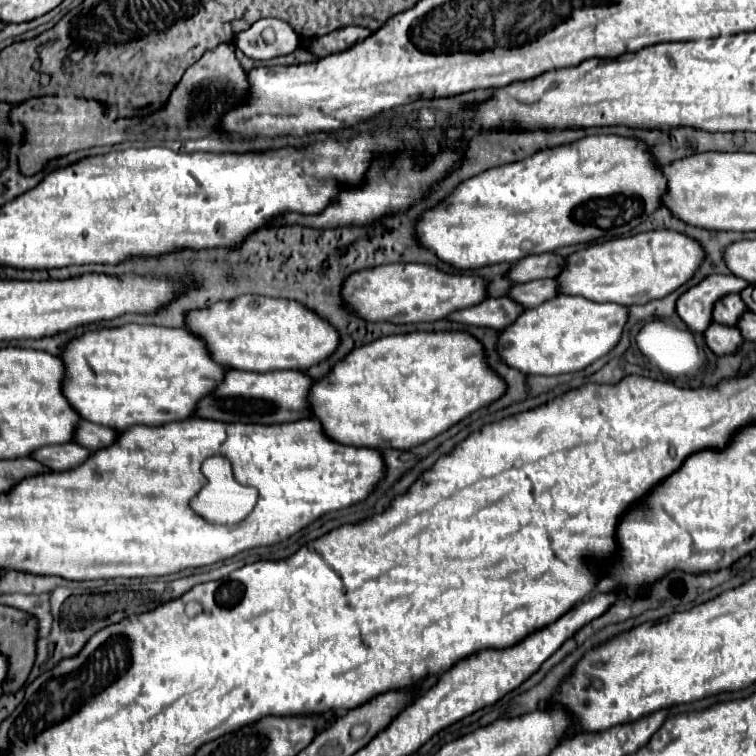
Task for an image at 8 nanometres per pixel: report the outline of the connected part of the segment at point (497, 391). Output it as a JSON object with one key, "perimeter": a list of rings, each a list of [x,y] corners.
{"perimeter":[[[443,330],[443,332],[409,332],[409,334],[393,334],[393,336],[385,336],[379,340],[373,340],[371,344],[365,344],[361,348],[355,348],[345,360],[337,362],[335,368],[331,370],[331,374],[319,378],[315,382],[315,392],[311,394],[311,400],[315,400],[315,416],[321,420],[323,430],[327,432],[327,436],[331,436],[337,442],[343,444],[351,444],[351,446],[365,446],[365,448],[399,448],[399,450],[409,450],[415,448],[439,434],[443,434],[445,430],[449,430],[451,426],[455,426],[459,420],[471,416],[473,412],[493,404],[495,400],[499,400],[503,394],[507,392],[507,382],[487,364],[487,356],[485,356],[485,348],[483,344],[469,332],[453,332],[453,330]]]}

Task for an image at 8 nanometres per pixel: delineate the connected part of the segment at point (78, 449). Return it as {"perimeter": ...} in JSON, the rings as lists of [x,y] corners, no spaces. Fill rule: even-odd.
{"perimeter":[[[77,442],[71,444],[59,444],[59,446],[47,446],[41,448],[39,452],[35,452],[35,460],[39,460],[41,464],[47,464],[53,470],[71,470],[81,466],[87,458],[91,456],[91,450],[83,448]]]}

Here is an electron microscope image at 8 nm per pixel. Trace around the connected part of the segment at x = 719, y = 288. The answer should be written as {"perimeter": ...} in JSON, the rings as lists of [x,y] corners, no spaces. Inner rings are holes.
{"perimeter":[[[713,274],[701,284],[689,288],[677,300],[677,312],[691,330],[705,332],[713,322],[713,308],[717,300],[725,298],[727,294],[739,294],[747,286],[749,282],[743,278]]]}

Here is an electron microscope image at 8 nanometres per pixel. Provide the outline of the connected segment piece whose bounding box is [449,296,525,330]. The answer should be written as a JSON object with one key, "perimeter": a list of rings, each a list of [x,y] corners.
{"perimeter":[[[501,296],[501,298],[487,298],[483,300],[483,304],[477,304],[475,308],[455,312],[449,316],[449,320],[503,330],[511,326],[523,314],[523,310],[525,308],[521,304],[515,304],[515,300],[511,300],[509,296]]]}

